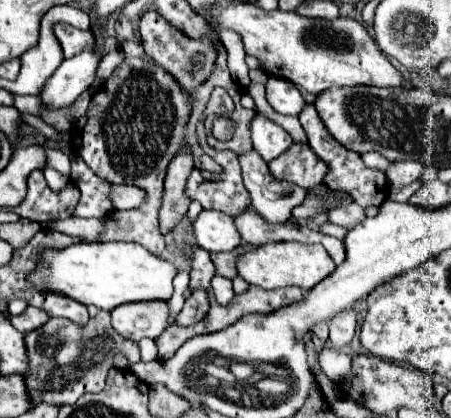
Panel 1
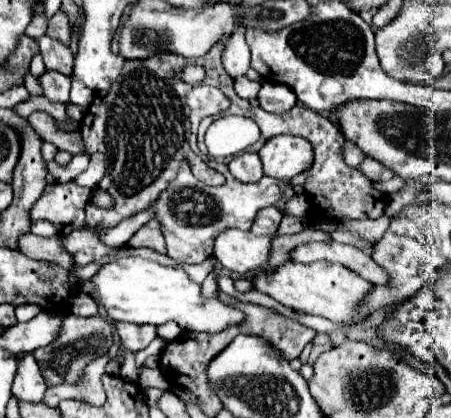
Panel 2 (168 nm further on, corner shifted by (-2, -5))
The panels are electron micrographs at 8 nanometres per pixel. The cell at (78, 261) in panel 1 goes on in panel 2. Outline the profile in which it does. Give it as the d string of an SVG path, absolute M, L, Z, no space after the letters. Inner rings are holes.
M124 257L116 263L108 263L92 277L96 287L94 299L102 301L112 317L112 325L118 321L128 321L136 325L162 325L176 321L182 331L194 333L220 333L232 325L240 325L246 315L222 303L218 297L204 297L200 293L200 283L194 283L186 271L160 265L158 261L148 261L142 257Z

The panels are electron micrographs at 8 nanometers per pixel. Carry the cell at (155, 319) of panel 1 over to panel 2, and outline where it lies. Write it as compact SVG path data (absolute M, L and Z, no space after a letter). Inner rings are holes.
M118 323L116 329L118 329L118 335L122 339L122 345L132 353L146 349L150 345L150 341L156 337L156 327L148 327L148 325Z

